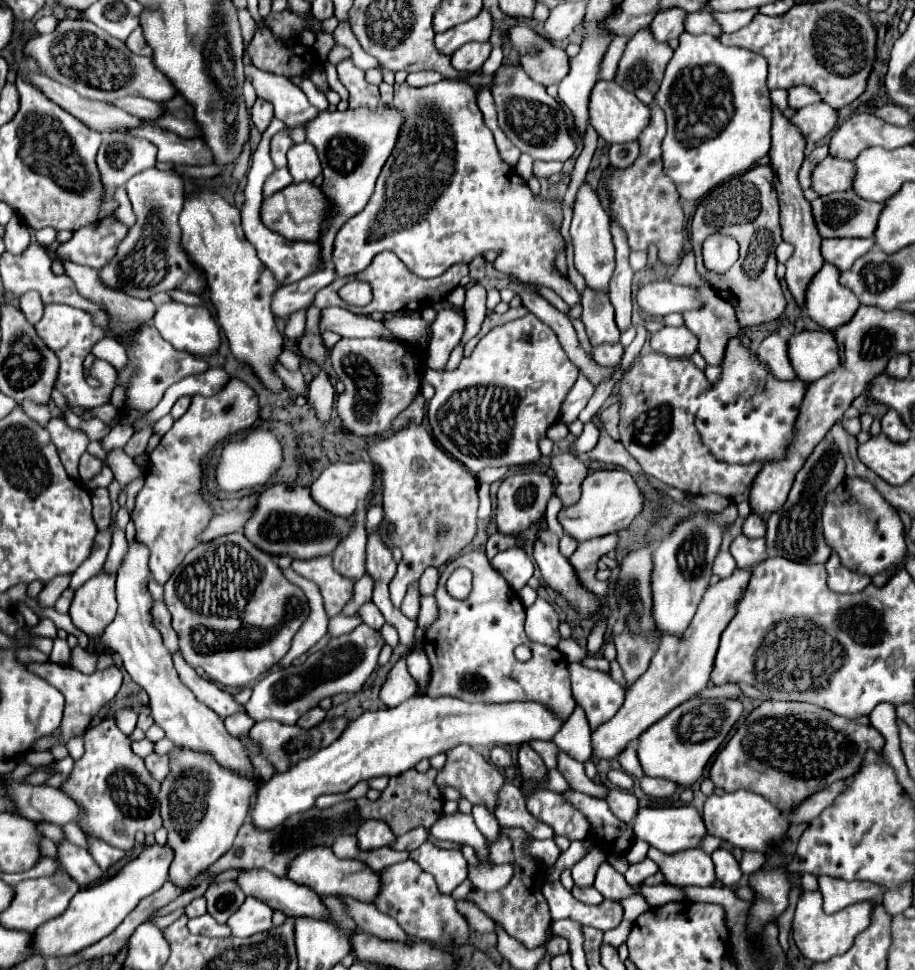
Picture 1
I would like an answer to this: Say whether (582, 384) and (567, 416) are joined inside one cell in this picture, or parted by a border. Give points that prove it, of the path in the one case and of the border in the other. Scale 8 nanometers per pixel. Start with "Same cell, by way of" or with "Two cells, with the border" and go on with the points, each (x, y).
Same cell, by way of (580, 403)

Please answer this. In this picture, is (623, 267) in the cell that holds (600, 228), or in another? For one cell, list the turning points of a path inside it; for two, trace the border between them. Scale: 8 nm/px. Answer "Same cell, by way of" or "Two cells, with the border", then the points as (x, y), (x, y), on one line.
Two cells, with the border (608, 296), (611, 279), (616, 269), (616, 247), (614, 246), (610, 228), (612, 220)

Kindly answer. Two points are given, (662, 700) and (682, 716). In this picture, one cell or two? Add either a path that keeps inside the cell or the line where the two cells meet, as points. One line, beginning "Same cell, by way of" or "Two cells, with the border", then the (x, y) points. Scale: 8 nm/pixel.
Two cells, with the border (635, 743), (640, 734), (643, 734), (650, 726), (656, 725), (656, 722), (664, 718), (668, 712), (696, 696)

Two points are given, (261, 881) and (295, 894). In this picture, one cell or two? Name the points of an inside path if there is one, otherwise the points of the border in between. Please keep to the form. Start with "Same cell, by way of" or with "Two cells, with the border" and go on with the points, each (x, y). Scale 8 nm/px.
Same cell, by way of (278, 890)

